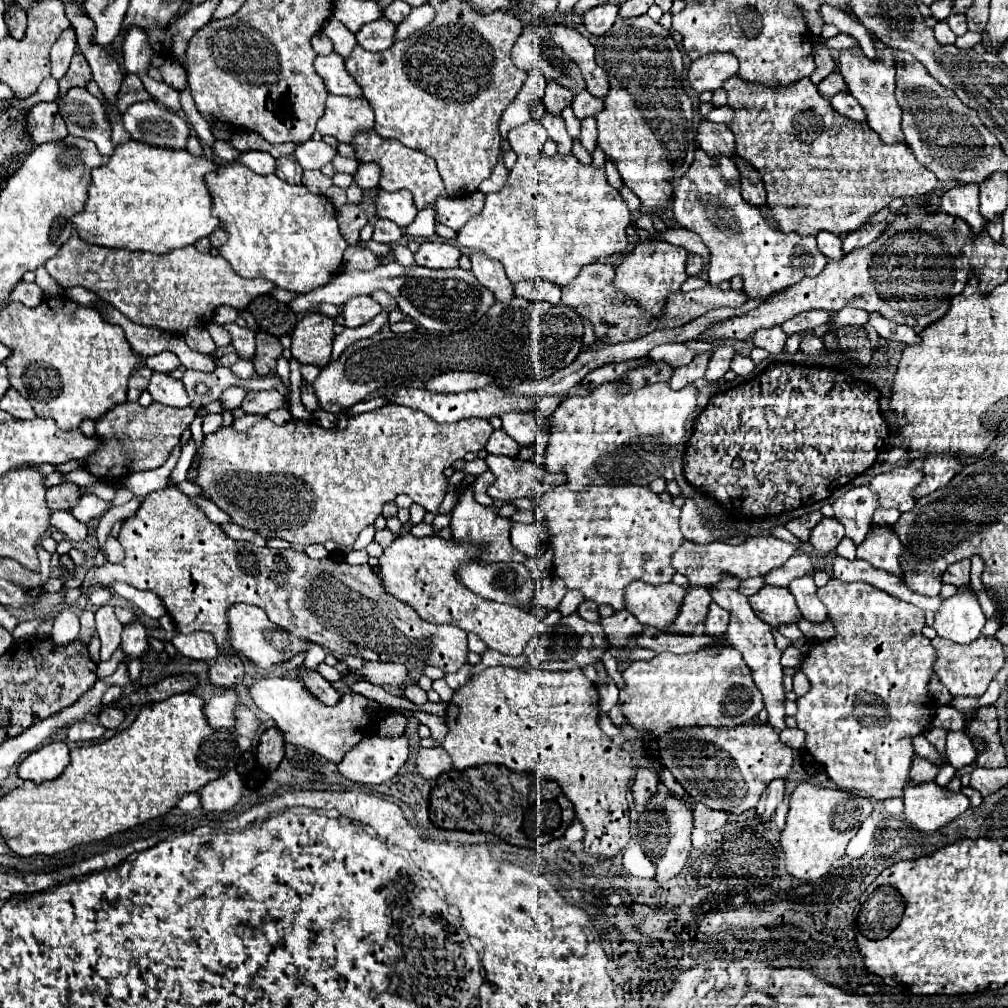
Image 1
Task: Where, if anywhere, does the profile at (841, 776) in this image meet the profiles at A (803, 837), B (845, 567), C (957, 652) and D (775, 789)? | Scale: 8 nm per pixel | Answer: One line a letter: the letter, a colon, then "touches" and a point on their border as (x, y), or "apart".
A: touches (850, 791)
B: touches (881, 590)
C: touches (935, 654)
D: apart

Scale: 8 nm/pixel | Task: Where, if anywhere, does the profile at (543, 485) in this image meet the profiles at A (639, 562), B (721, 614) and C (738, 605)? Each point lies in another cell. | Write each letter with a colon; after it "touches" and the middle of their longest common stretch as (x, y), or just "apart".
A: touches (550, 490)
B: apart
C: apart

